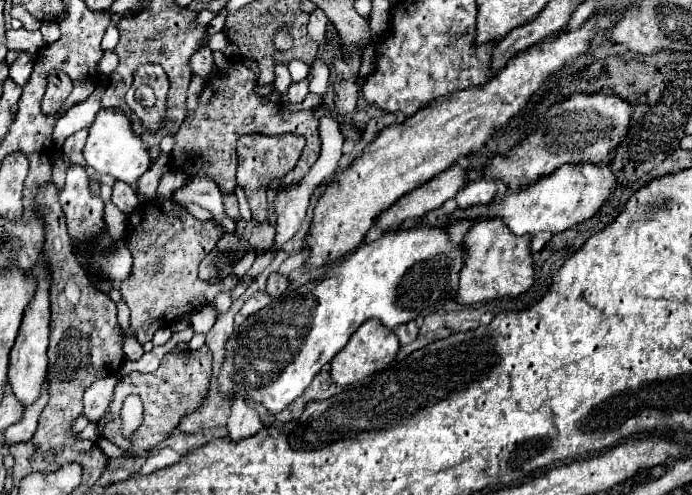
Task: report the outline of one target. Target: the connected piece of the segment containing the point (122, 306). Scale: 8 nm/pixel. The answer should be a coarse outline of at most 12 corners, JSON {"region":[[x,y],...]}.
{"region":[[123,300],[116,303],[122,330],[135,336],[130,326],[130,310]]}

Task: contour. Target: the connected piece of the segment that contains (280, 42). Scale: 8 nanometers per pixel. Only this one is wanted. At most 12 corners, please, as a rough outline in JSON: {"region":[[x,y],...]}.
{"region":[[287,25],[275,35],[273,43],[277,51],[289,51],[293,47],[293,35]]}

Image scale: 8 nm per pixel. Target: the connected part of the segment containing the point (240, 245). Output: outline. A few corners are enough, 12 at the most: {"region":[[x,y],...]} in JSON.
{"region":[[225,233],[199,265],[199,277],[219,283],[247,253],[245,239]]}

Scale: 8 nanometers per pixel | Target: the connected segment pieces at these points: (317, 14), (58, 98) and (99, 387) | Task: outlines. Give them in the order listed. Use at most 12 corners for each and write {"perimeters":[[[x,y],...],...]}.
{"perimeters":[[[315,9],[309,19],[309,33],[323,43],[327,31],[327,17],[321,9]],[[63,71],[47,77],[43,113],[55,115],[73,89]],[[121,375],[95,381],[83,395],[85,417],[99,423]]]}

